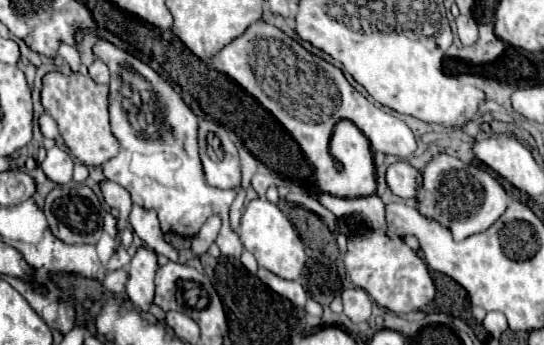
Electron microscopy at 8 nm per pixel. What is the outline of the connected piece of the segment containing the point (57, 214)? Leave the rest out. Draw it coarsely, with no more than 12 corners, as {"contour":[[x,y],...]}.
{"contour":[[83,183],[55,187],[43,213],[65,243],[97,243],[101,203]]}

